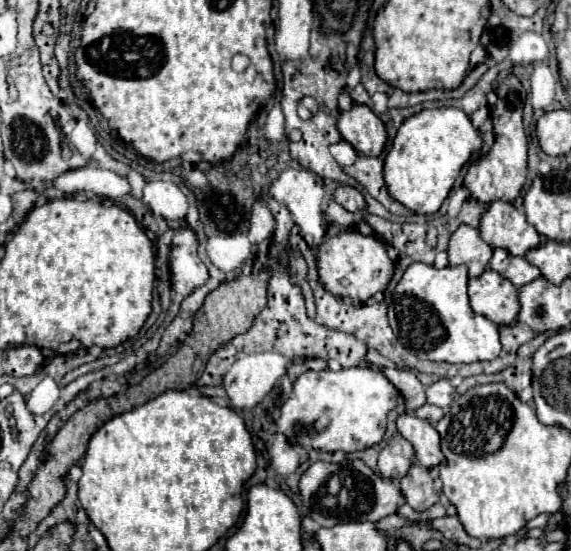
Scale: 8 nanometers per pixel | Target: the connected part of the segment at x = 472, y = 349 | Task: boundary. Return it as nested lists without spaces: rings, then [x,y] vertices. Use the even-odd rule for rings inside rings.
[[[412,263],[398,285],[392,291],[392,303],[388,307],[388,323],[398,337],[398,341],[410,349],[418,359],[426,361],[446,361],[446,363],[476,363],[476,361],[492,361],[500,355],[500,339],[498,325],[486,319],[484,315],[476,315],[468,303],[468,269],[466,267],[442,267],[436,269],[426,263]]]

